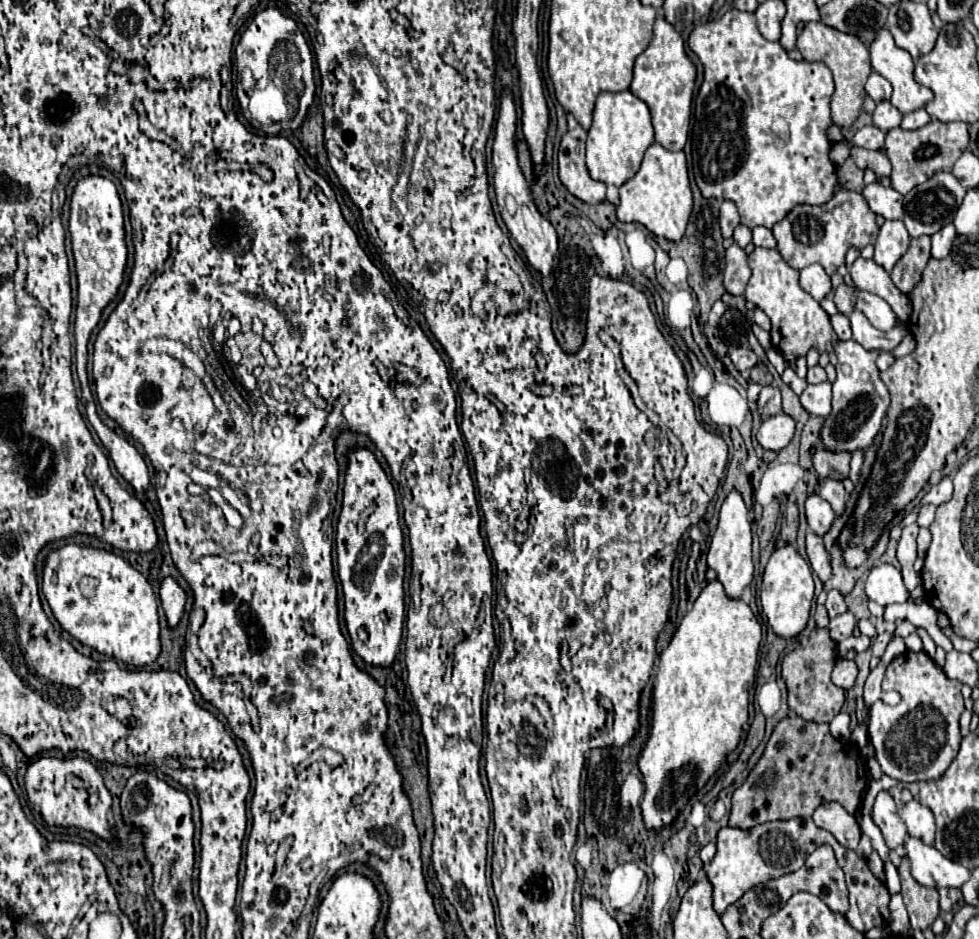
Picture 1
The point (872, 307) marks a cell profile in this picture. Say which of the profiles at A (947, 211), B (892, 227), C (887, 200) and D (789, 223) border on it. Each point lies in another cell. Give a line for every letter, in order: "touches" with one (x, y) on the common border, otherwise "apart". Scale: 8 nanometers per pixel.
A: apart
B: apart
C: apart
D: apart

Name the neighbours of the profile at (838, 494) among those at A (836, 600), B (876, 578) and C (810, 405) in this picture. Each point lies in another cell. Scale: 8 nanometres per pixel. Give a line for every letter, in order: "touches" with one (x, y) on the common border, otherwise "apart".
A: apart
B: apart
C: apart

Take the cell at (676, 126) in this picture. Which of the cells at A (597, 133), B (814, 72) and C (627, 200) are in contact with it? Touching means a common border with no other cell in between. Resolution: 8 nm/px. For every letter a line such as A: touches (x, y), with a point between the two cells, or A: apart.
A: touches (649, 111)
B: touches (693, 99)
C: touches (666, 148)

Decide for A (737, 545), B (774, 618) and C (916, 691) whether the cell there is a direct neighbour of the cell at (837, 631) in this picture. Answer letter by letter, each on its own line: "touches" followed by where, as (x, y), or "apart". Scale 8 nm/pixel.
A: apart
B: apart
C: apart

